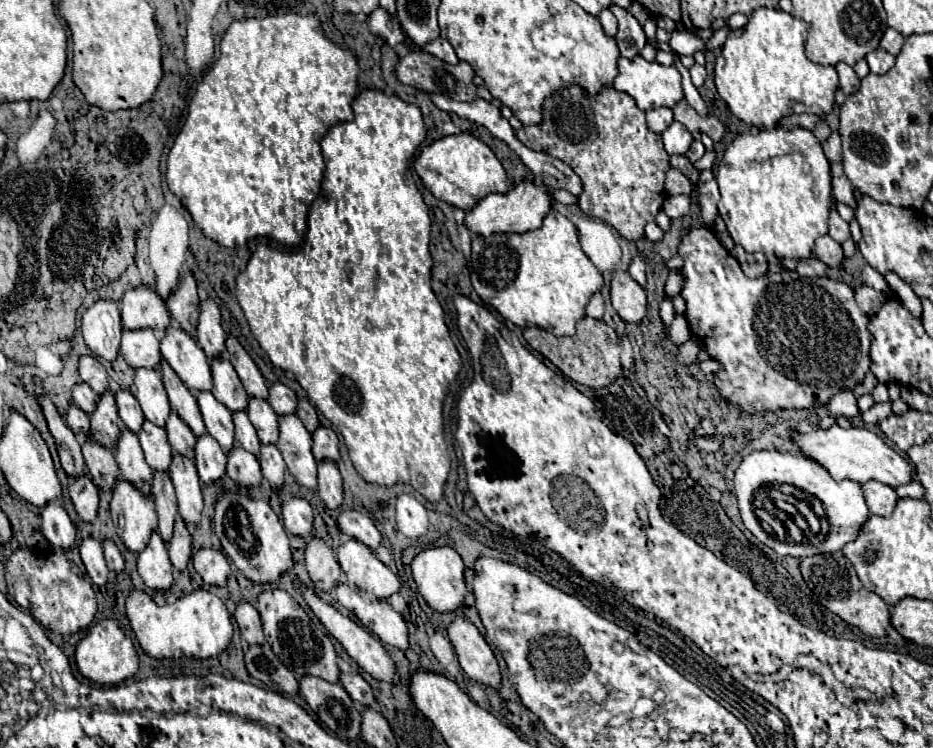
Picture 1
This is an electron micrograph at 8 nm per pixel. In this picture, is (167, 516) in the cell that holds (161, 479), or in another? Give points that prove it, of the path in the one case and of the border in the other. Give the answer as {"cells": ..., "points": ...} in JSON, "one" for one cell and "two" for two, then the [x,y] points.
{"cells":"one","points":[[159,493]]}

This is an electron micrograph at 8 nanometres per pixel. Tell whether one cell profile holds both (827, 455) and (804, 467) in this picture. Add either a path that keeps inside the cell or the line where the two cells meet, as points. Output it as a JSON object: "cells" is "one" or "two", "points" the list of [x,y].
{"cells":"two","points":[[801,454],[822,464],[837,482],[847,479],[854,480],[862,485]]}

